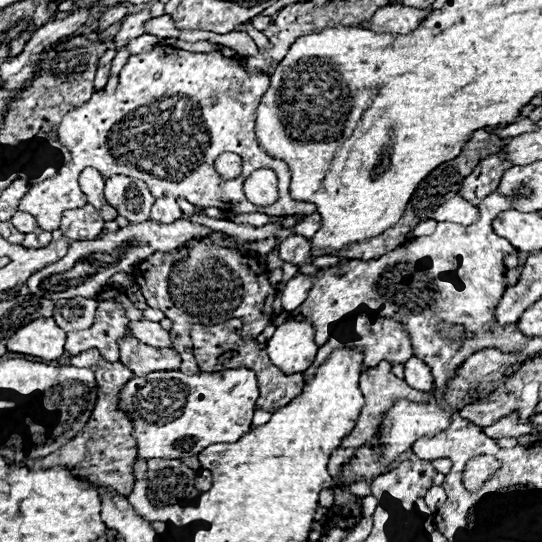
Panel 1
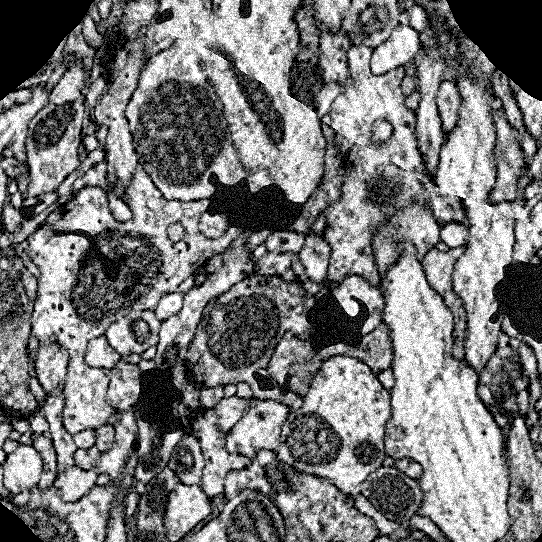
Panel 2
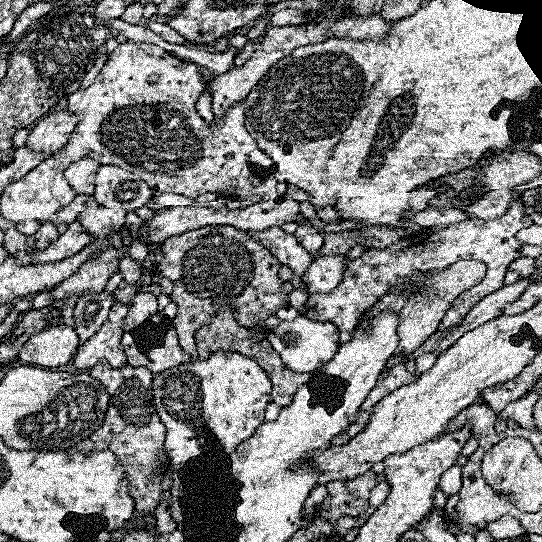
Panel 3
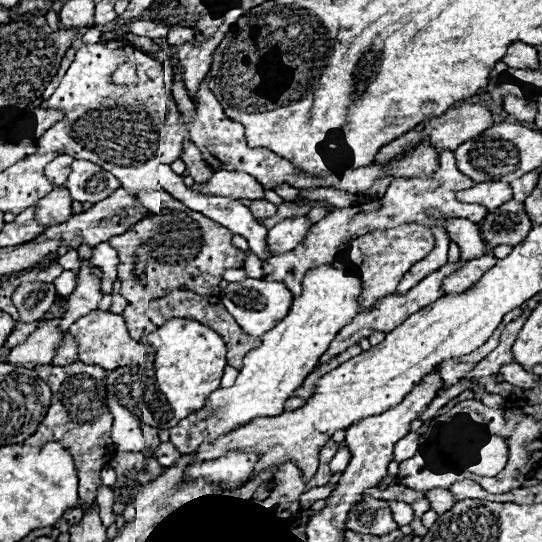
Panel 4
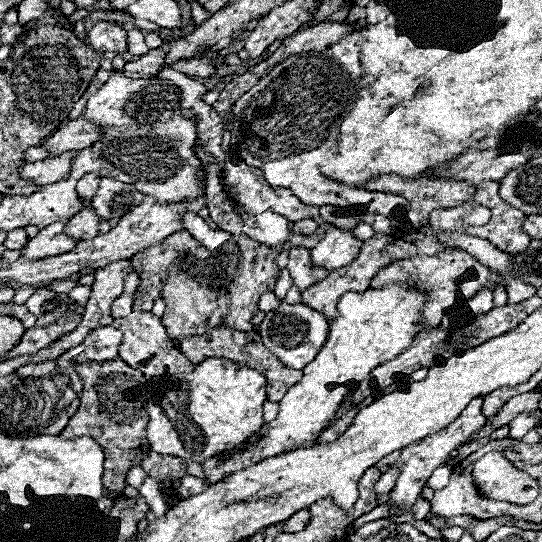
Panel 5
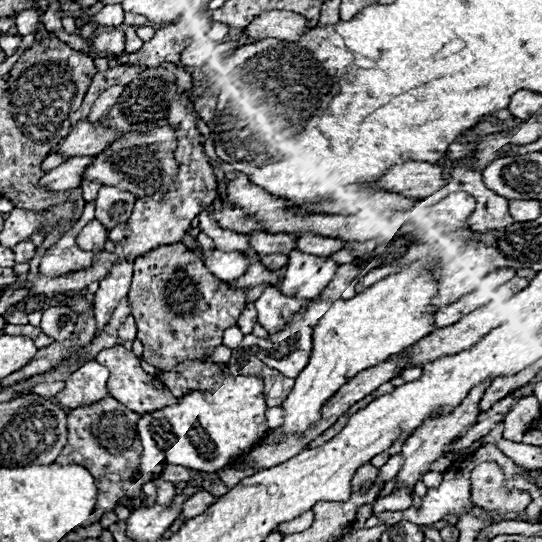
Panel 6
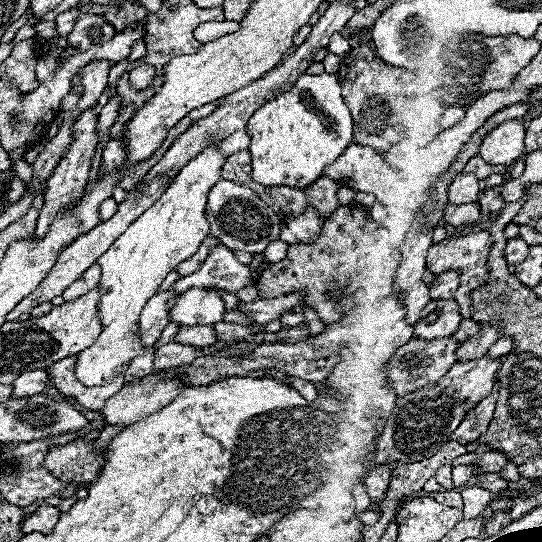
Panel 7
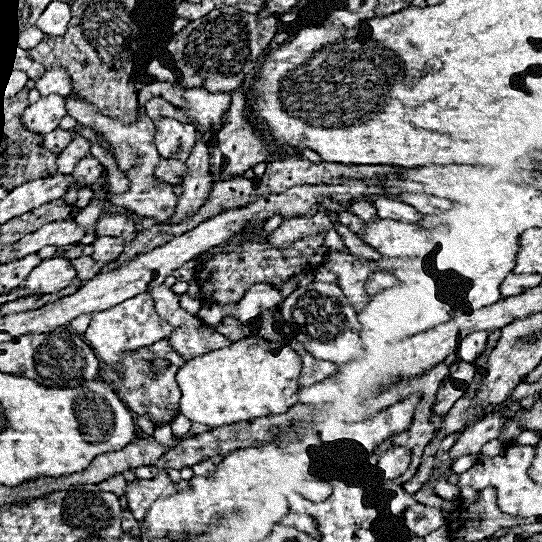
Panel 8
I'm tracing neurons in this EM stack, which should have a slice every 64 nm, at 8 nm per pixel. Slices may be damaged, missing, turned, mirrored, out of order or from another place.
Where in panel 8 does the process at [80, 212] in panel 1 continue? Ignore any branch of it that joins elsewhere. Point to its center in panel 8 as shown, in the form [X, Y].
[170, 170]

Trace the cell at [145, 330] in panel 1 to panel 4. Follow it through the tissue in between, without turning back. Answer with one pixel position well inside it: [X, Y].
[87, 296]

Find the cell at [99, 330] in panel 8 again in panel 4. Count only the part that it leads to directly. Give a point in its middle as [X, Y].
[67, 352]

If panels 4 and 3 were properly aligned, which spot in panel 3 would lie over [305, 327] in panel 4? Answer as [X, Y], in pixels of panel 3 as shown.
[353, 365]

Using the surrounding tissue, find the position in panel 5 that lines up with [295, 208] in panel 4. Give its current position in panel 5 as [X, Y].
[335, 229]

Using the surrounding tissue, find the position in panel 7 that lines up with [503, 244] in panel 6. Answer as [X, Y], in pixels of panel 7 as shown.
[46, 342]

